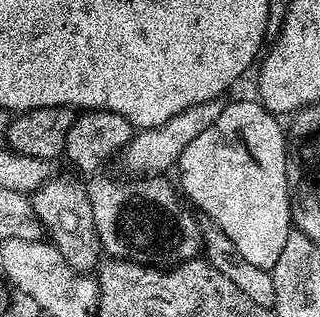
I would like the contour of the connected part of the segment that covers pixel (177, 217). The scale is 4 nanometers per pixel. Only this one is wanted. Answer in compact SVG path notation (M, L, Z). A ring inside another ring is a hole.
M95 175L91 180L86 180L87 196L93 205L93 225L97 225L100 248L112 259L128 259L134 263L143 263L146 267L160 269L196 258L203 251L203 228L200 220L197 221L190 215L192 212L185 206L173 183L171 188L170 181L163 175L127 179L110 179L107 175Z

